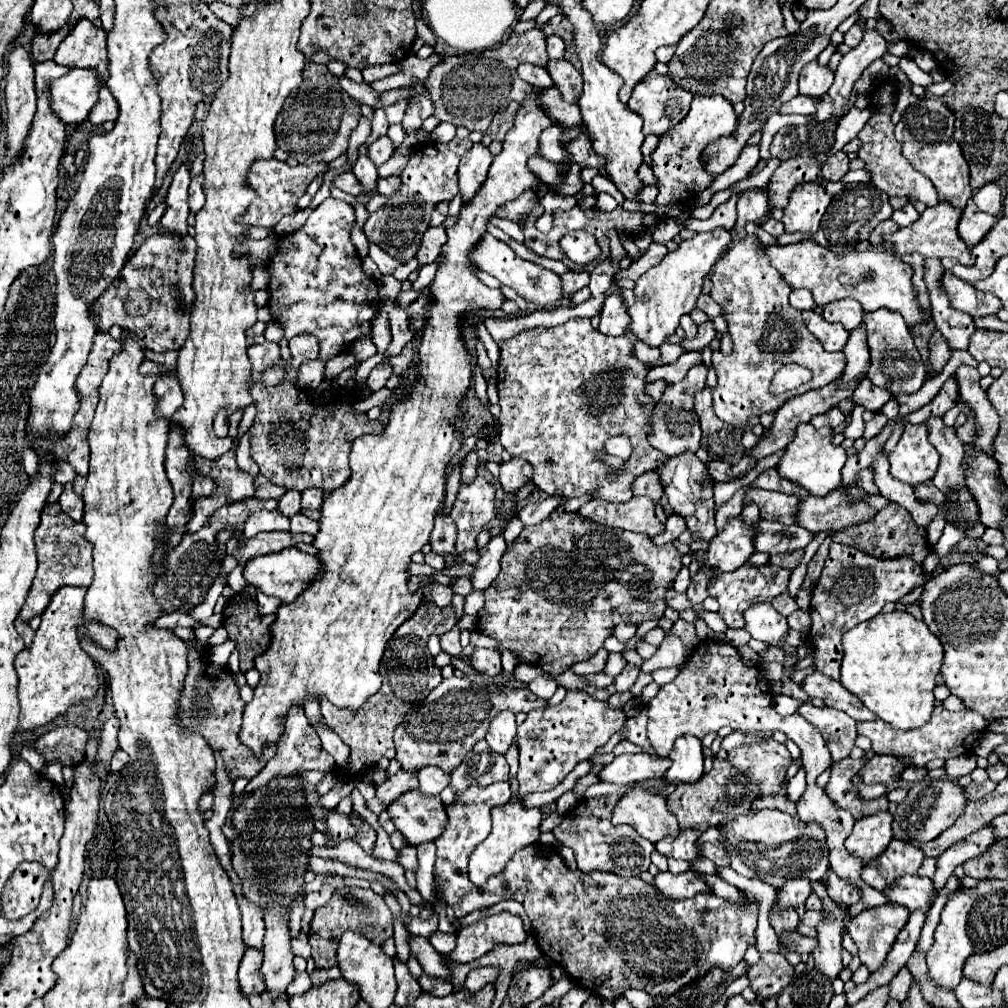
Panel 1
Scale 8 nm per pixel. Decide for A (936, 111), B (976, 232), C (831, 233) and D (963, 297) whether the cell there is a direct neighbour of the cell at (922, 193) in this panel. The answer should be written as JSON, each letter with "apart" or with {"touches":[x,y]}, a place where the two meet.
{"A":{"touches":[912,164]},"B":"apart","C":{"touches":[880,189]},"D":"apart"}

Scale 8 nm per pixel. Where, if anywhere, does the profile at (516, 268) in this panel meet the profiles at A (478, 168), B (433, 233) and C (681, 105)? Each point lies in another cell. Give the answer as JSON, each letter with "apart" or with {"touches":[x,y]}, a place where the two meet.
{"A":"apart","B":"apart","C":"apart"}

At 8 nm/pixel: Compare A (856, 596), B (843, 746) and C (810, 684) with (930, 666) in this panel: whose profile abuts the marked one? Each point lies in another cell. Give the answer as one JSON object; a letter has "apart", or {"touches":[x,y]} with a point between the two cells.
{"A":{"touches":[844,634]},"B":"apart","C":{"touches":[858,699]}}

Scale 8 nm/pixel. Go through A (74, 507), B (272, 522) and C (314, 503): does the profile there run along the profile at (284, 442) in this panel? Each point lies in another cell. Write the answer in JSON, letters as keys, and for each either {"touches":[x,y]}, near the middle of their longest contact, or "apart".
{"A":"apart","B":"apart","C":{"touches":[313,487]}}

